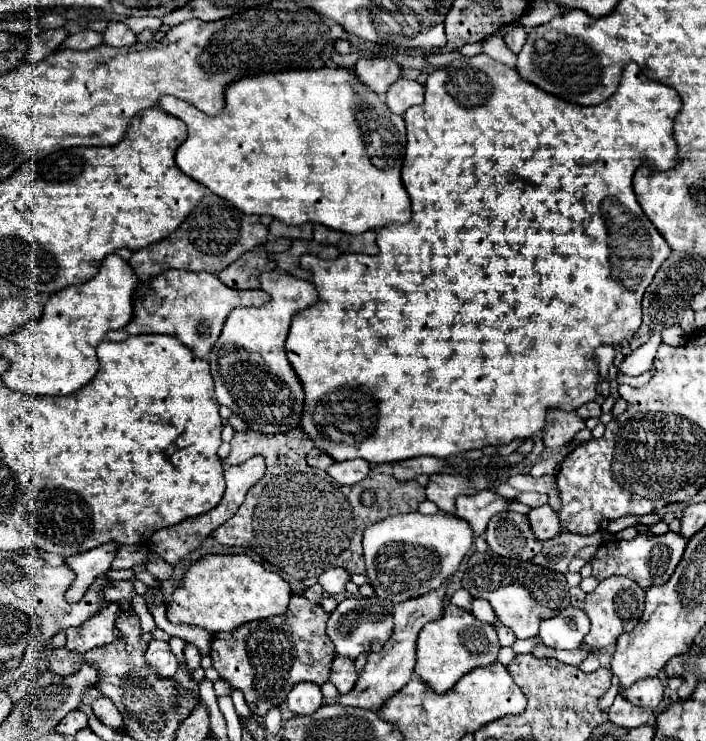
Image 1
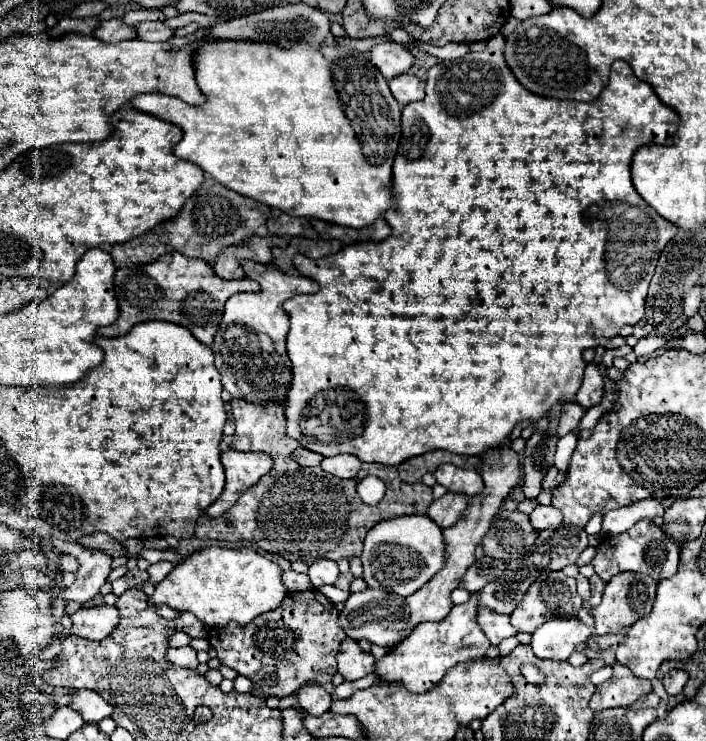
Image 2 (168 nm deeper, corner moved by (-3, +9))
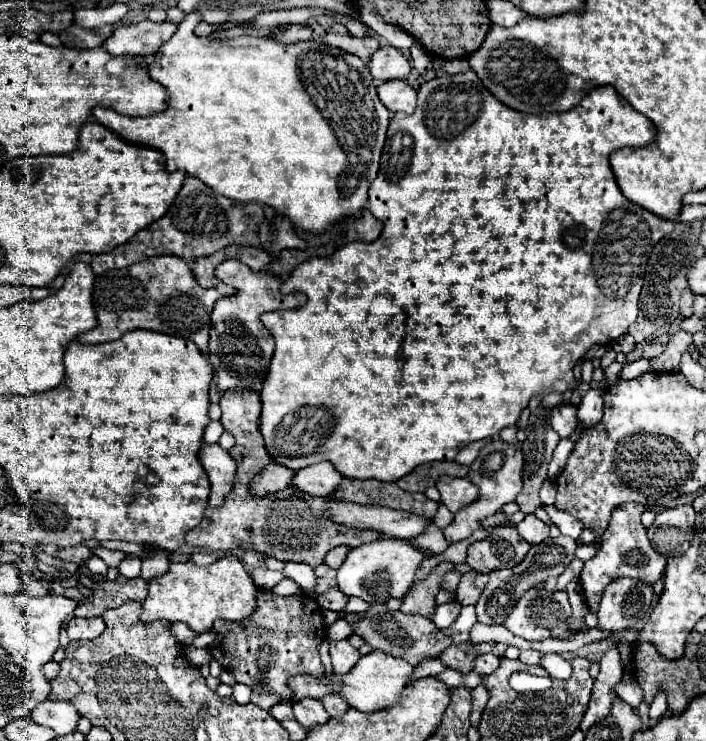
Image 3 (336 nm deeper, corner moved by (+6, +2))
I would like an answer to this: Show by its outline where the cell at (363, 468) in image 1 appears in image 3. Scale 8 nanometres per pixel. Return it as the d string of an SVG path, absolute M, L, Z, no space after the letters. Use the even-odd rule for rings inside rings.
M322 461L296 471L290 485L314 497L328 497L334 493L340 481L342 481L342 475L338 475L338 471L330 467L330 463Z

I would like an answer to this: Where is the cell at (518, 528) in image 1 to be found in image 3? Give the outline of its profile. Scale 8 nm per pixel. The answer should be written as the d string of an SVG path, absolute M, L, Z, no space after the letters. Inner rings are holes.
M512 525L492 527L492 533L484 541L476 541L466 551L466 565L480 573L518 565L530 549Z

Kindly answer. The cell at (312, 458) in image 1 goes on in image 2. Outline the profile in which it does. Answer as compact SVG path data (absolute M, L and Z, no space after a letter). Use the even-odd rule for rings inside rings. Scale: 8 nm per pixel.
M299 446L299 448L293 452L293 456L295 456L295 460L297 460L301 466L319 466L321 460L323 460L323 456L319 456L319 454L303 448L303 446Z

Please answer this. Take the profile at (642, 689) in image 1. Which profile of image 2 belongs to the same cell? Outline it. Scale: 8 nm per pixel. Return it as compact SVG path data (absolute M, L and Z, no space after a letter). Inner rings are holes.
M621 664L613 666L613 676L599 686L599 692L595 694L595 700L591 700L591 708L595 712L603 708L615 708L615 706L629 706L637 698L649 694L651 682L637 678L629 672L629 668L623 668Z

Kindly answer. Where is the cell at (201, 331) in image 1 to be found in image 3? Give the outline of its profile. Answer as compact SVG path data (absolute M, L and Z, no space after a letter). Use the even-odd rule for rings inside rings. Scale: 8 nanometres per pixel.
M172 255L154 257L146 261L132 263L124 269L106 271L94 281L92 303L96 311L98 325L76 339L82 343L106 343L122 337L132 329L150 329L174 337L190 339L198 345L200 351L208 349L208 329L210 329L210 311L216 299L228 297L234 293L234 287L218 283L216 287L204 289L196 283L190 267Z

